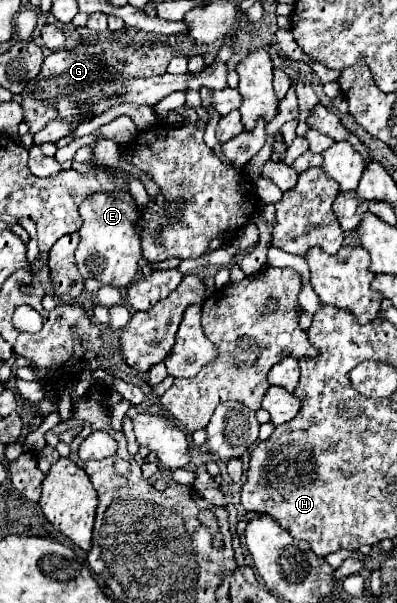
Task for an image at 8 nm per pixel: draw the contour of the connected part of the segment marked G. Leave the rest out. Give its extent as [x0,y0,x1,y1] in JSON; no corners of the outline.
[22,37,190,133]

